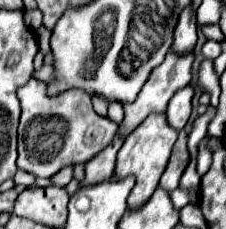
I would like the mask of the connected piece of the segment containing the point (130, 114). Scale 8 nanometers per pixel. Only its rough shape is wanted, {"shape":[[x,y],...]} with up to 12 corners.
{"shape":[[169,51],[133,103],[123,105],[121,133],[191,83],[193,51]]}

